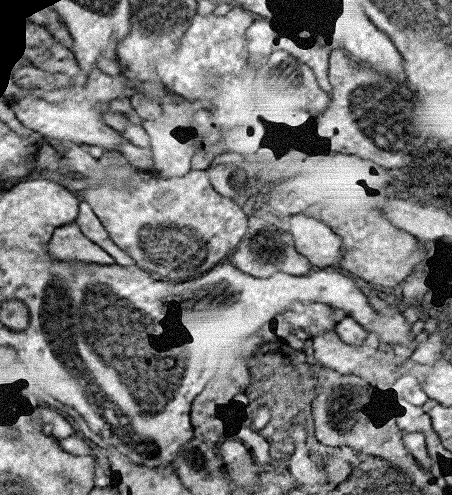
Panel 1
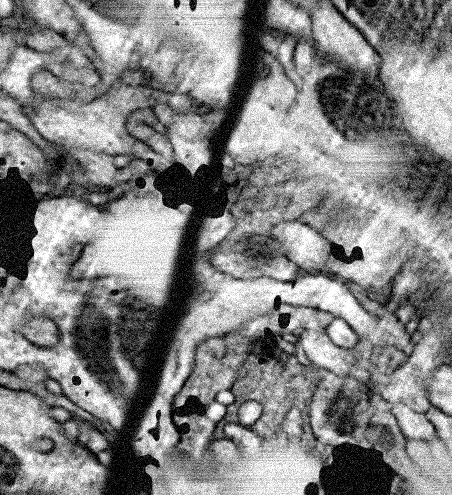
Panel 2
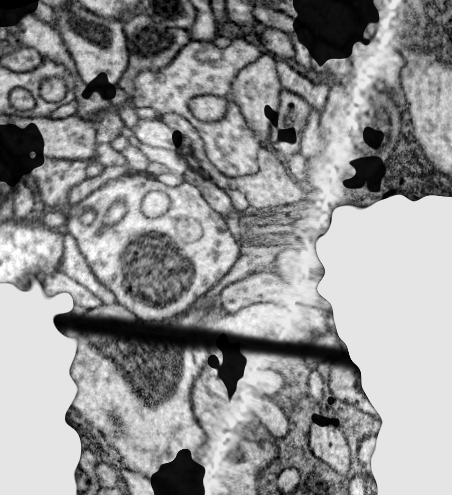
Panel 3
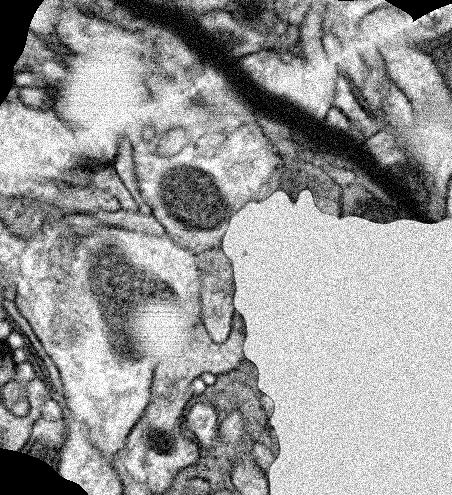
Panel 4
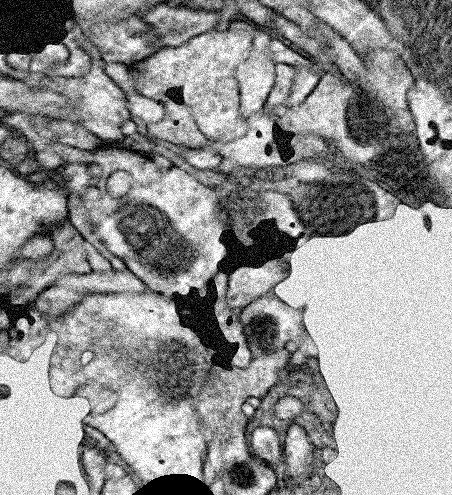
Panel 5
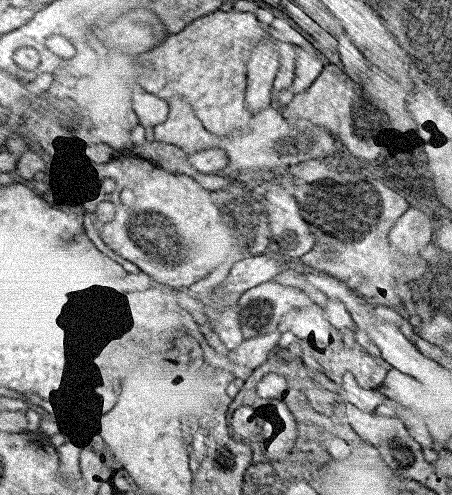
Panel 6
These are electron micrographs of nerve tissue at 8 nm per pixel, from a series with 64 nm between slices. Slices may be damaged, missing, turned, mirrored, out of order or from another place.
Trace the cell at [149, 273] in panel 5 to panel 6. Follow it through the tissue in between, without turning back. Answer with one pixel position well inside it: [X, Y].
[179, 240]

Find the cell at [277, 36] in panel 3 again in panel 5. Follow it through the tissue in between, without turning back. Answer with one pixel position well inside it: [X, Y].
[291, 32]

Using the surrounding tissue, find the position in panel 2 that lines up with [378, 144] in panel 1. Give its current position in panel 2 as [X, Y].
[349, 136]

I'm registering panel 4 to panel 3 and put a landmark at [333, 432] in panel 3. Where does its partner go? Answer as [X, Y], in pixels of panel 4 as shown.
[257, 472]

